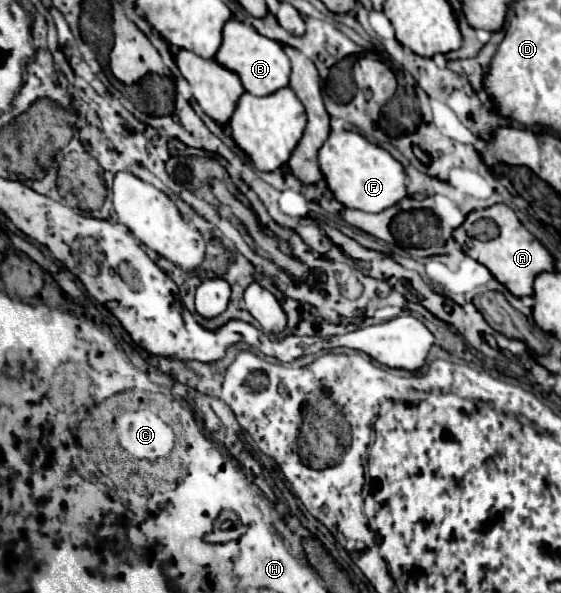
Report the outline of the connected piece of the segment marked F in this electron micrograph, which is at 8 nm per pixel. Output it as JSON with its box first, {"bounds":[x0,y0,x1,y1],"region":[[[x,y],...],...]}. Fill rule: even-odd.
{"bounds":[318,132,406,212],"region":[[[330,132],[328,140],[318,150],[318,164],[334,198],[362,212],[382,212],[406,196],[404,168],[384,148],[370,144],[358,132]]]}

